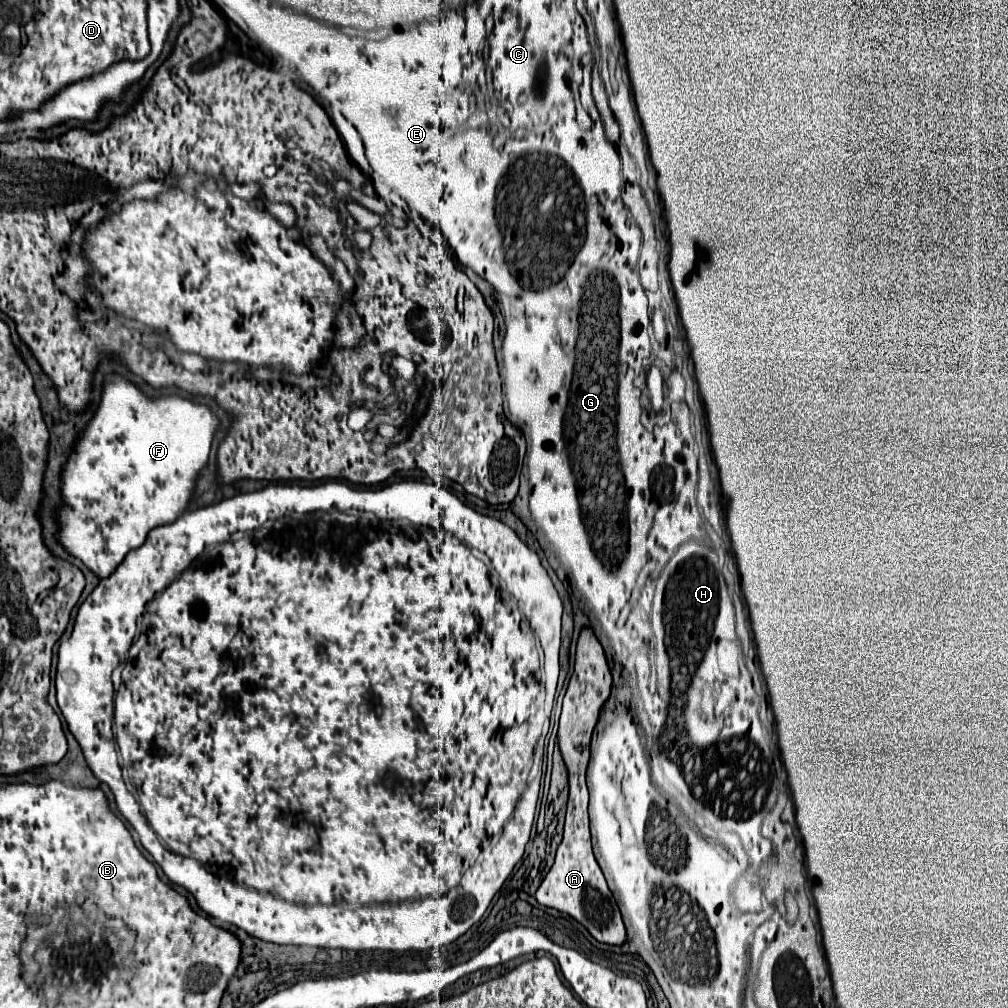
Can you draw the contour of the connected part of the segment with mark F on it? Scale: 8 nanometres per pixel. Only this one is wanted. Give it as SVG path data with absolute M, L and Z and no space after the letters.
M110 375L106 379L106 385L104 385L104 391L102 391L102 403L94 415L94 419L88 423L88 427L84 429L84 433L80 435L80 439L76 441L76 449L72 451L68 463L64 465L64 471L62 471L62 495L64 495L64 509L58 513L58 519L60 519L60 543L66 547L66 541L76 541L74 545L74 555L88 567L92 569L100 579L102 577L108 577L112 575L118 565L124 561L124 557L128 555L128 551L140 547L148 535L150 529L158 527L158 525L164 525L164 523L170 523L174 521L178 515L184 513L186 505L188 505L188 499L194 491L194 483L196 483L196 477L200 473L200 469L208 463L208 453L210 453L210 445L212 445L212 435L218 427L218 419L214 417L214 413L206 407L206 405L200 405L200 403L192 403L192 401L186 401L182 397L162 397L162 399L148 399L140 393L140 389L132 383L128 383L124 377L120 375Z

